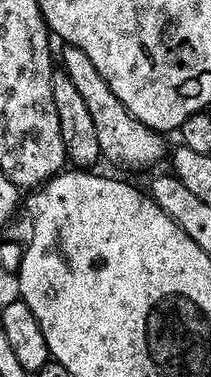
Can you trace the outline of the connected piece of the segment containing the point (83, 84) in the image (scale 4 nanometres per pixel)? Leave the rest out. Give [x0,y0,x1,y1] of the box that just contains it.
[63,46,165,168]

